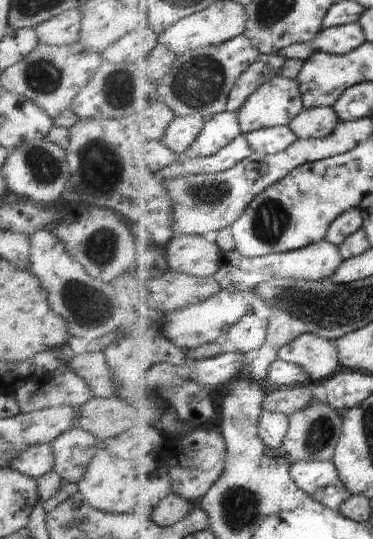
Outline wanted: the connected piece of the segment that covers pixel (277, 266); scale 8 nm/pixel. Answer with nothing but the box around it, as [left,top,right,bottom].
[216,240,345,293]

